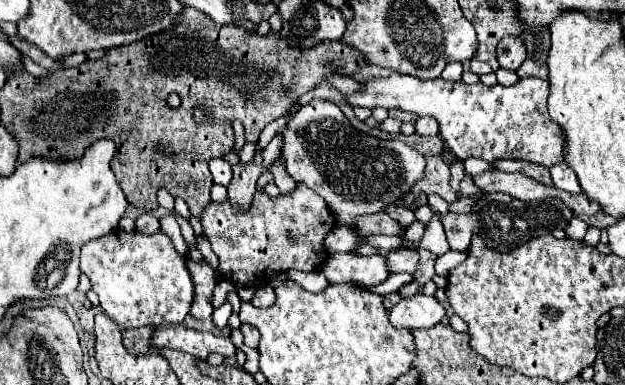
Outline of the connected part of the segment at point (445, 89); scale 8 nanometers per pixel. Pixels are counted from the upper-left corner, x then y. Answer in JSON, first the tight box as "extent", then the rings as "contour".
{"extent":[344,73,564,167],"contour":[[[392,73],[388,77],[366,79],[360,85],[360,91],[346,95],[344,101],[352,107],[368,107],[368,109],[384,107],[384,109],[398,109],[398,111],[434,117],[438,121],[440,137],[444,139],[446,147],[462,161],[468,157],[480,157],[484,161],[520,159],[520,161],[530,161],[530,163],[538,163],[544,167],[552,167],[552,165],[564,161],[564,133],[562,133],[560,125],[556,125],[548,115],[548,107],[546,107],[548,95],[550,95],[550,81],[538,79],[538,77],[524,77],[512,87],[504,87],[504,85],[486,87],[482,83],[468,85],[464,81],[452,83],[452,81],[444,81],[444,79],[422,81],[412,75]]]}

